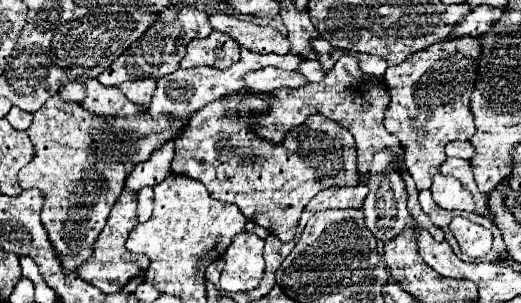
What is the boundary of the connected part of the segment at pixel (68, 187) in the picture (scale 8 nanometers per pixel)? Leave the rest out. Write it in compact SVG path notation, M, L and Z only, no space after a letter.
M53 95L35 113L27 129L35 157L19 171L19 185L41 191L41 223L65 271L75 271L91 257L93 243L105 227L131 167L147 161L153 151L177 139L181 131L183 125L175 125L171 117L151 117L147 111L139 117L95 117L79 103L63 103L59 95Z

